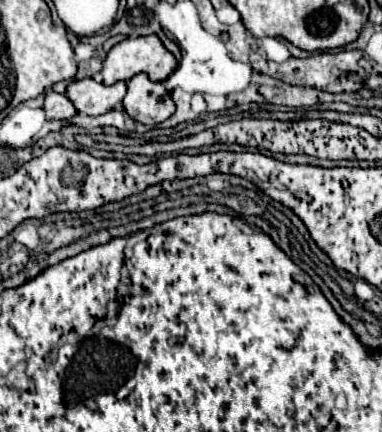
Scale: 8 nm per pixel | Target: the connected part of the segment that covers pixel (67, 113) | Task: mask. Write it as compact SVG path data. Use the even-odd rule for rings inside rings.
M46 93L46 101L44 101L44 113L48 119L72 119L76 115L76 107L72 105L72 101L66 95L58 95L58 93Z

